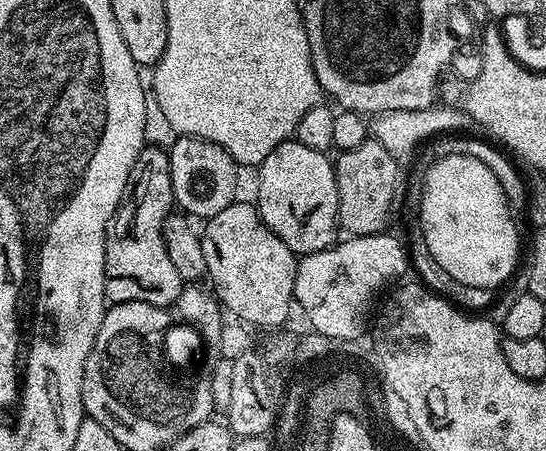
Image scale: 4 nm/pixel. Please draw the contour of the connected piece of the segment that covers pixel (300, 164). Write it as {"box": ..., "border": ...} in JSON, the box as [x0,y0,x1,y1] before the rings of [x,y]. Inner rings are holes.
{"box":[257,140,339,256],"border":[[[288,140],[273,148],[257,168],[259,174],[259,214],[268,228],[297,256],[335,245],[339,224],[339,189],[332,159],[322,150]]]}

